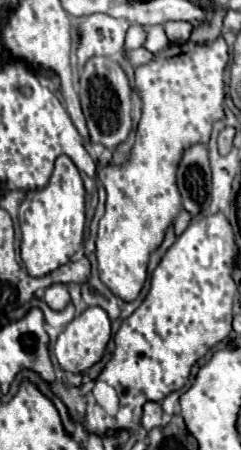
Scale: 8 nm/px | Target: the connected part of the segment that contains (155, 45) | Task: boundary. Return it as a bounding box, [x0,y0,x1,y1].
[148,25,168,53]

